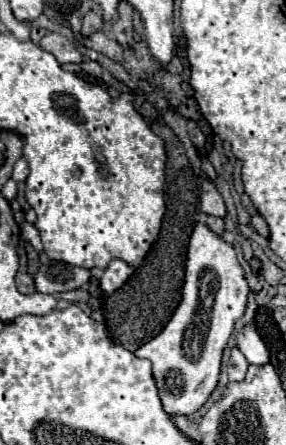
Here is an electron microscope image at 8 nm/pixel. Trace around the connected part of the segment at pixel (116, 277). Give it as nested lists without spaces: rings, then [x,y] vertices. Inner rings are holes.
[[[112,260],[104,270],[104,276],[100,278],[100,288],[104,290],[104,294],[114,294],[130,278],[130,274],[132,268],[126,262]]]

